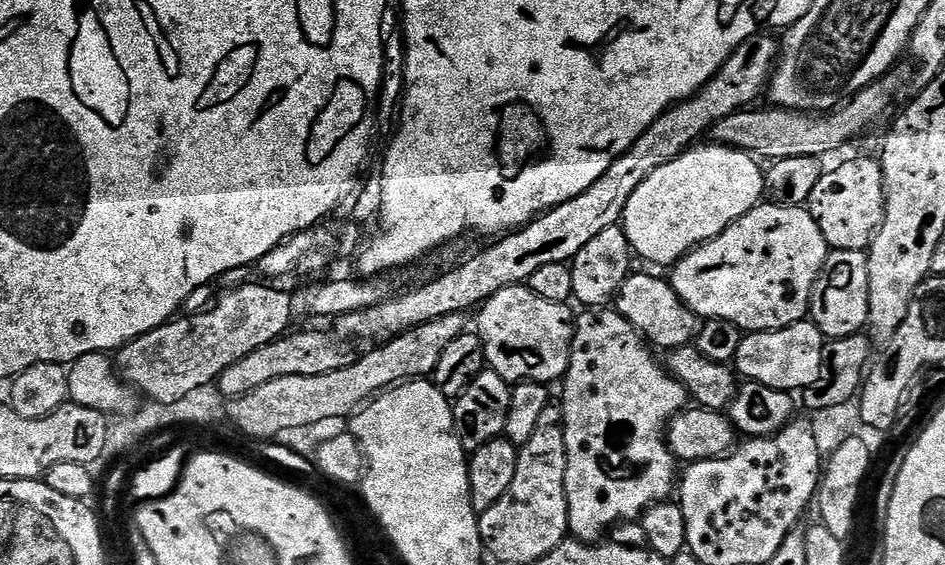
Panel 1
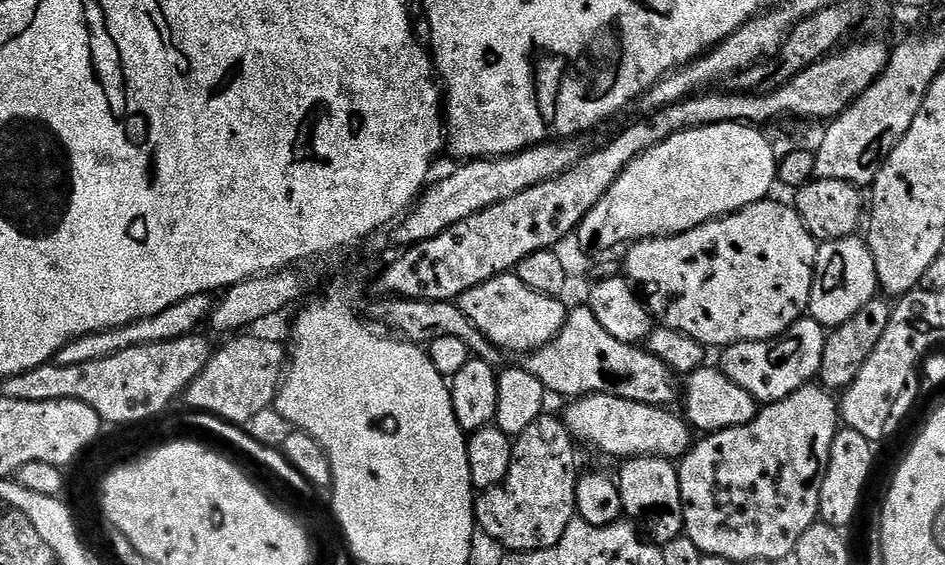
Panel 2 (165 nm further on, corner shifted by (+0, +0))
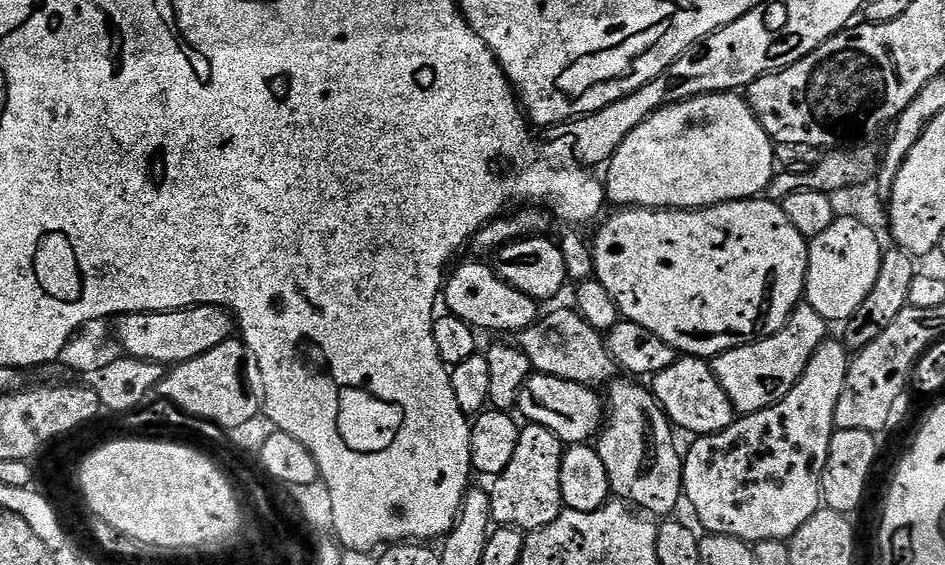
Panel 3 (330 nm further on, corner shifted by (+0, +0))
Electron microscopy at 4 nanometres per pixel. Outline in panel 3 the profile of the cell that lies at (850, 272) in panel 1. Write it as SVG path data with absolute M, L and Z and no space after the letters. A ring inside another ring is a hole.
M850 217L836 219L828 229L822 230L822 234L818 234L808 245L808 273L804 283L806 302L810 306L814 306L814 310L818 310L818 314L822 314L822 318L826 321L843 322L848 320L854 314L854 310L858 310L858 306L862 306L866 294L870 294L870 290L874 290L881 255L878 238L869 227L862 226L861 222Z

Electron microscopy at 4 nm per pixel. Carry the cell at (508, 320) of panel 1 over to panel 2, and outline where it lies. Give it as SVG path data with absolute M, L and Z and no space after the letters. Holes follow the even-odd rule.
M505 274L474 286L474 290L466 290L458 303L462 314L466 314L466 318L470 318L474 326L494 342L494 346L503 348L508 354L523 354L541 348L556 337L558 330L562 330L569 309L569 305L562 301L554 296L538 294L538 290L530 290L530 286L516 275Z

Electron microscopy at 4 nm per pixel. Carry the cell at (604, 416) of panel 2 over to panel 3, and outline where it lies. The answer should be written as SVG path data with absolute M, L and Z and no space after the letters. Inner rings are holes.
M539 374L528 377L518 394L516 408L521 417L525 416L523 419L527 423L546 426L546 430L550 430L550 434L554 434L566 446L589 443L606 420L602 396L597 389L587 388L578 382L566 382L566 378Z

